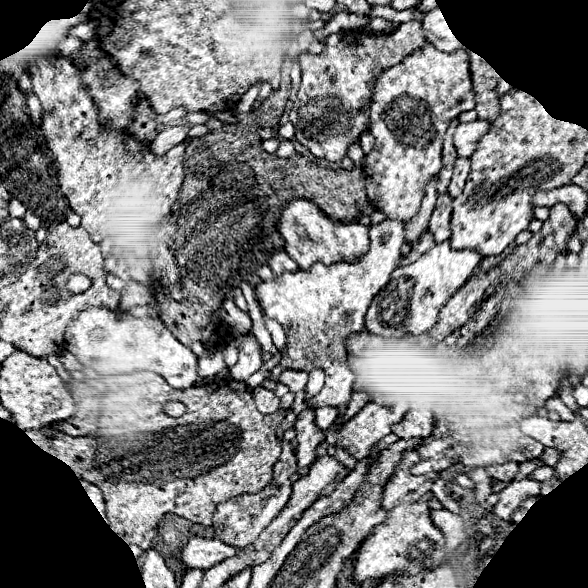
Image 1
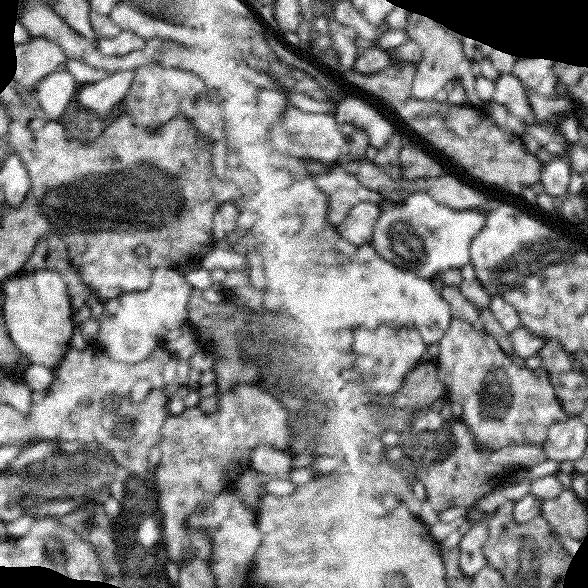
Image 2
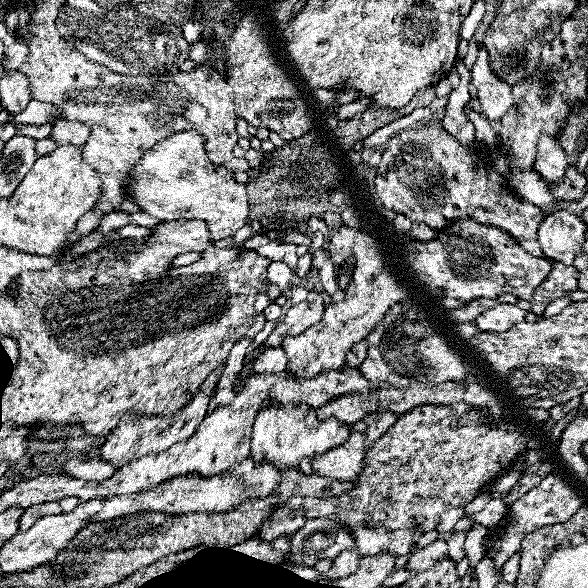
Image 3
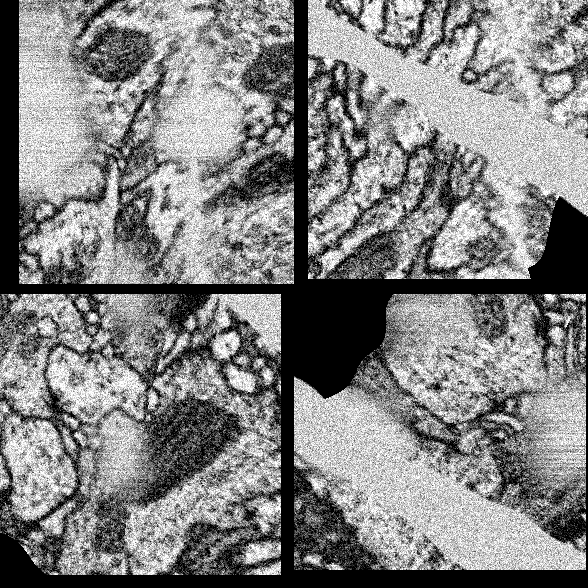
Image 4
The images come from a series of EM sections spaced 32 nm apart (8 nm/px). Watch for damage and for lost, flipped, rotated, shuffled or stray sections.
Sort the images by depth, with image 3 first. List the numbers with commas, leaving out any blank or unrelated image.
3, 4, 1, 2

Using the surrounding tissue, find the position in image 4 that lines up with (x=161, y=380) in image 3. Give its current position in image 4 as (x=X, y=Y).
(x=255, y=475)

